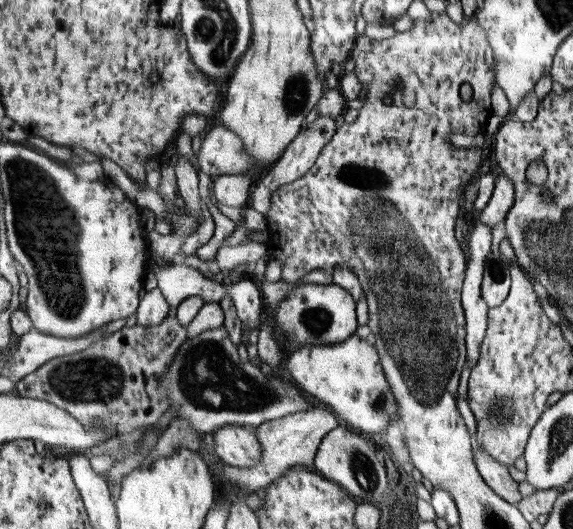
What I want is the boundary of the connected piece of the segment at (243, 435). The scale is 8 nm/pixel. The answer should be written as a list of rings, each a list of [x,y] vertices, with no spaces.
[[[223,425],[214,432],[214,451],[228,465],[251,467],[262,459],[262,448],[255,431],[251,428]]]

